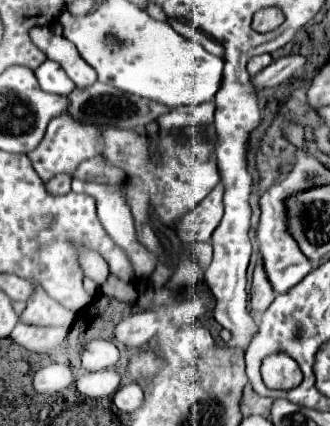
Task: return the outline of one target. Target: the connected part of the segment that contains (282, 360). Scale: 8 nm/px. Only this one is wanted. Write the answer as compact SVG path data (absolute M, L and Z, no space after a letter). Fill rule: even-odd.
M274 352L262 360L262 380L268 388L280 388L280 390L290 390L296 388L302 382L302 372L286 352ZM288 380L288 382L284 382Z

